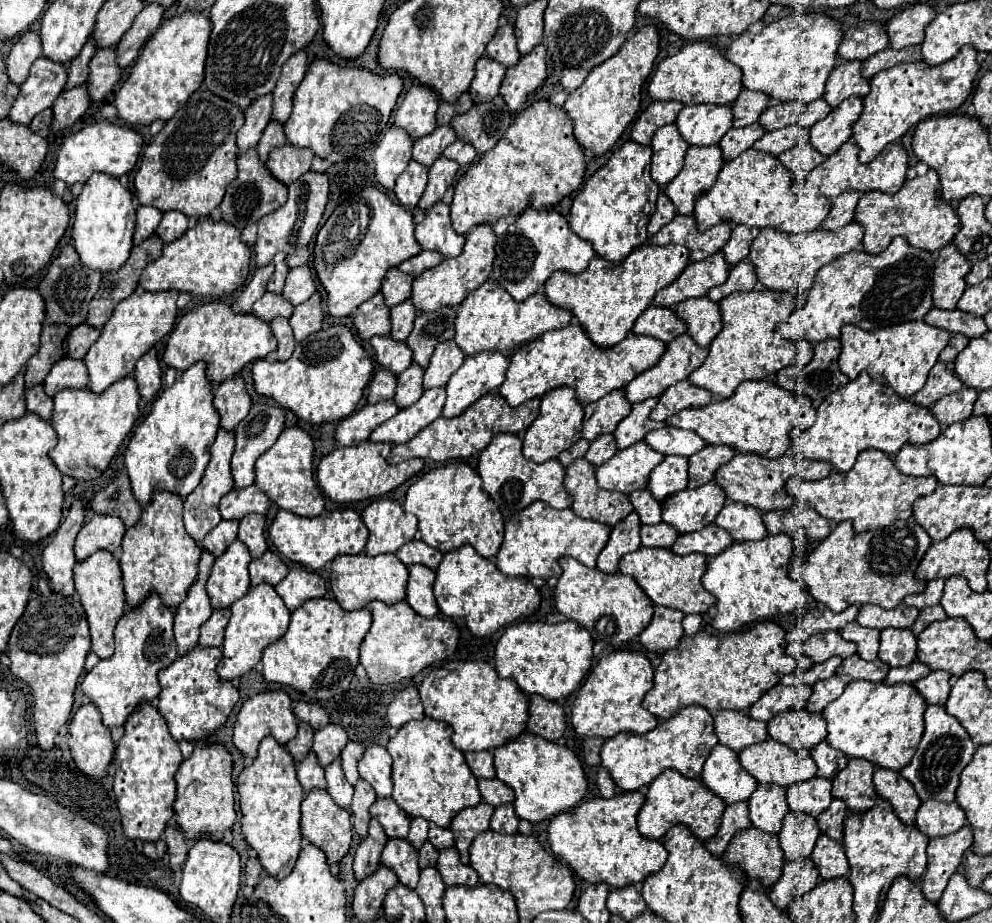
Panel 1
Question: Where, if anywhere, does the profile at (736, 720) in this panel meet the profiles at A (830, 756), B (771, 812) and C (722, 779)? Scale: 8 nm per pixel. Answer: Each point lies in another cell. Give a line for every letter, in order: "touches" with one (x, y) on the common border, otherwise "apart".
A: apart
B: apart
C: touches (728, 747)

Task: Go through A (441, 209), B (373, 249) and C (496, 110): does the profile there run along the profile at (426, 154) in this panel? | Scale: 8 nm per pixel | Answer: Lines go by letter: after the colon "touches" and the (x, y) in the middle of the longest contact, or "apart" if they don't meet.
A: apart
B: apart
C: touches (454, 129)

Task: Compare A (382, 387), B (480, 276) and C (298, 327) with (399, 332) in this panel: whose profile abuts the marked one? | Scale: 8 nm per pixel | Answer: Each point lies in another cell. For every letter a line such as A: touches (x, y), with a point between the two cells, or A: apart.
A: apart
B: touches (413, 305)
C: apart

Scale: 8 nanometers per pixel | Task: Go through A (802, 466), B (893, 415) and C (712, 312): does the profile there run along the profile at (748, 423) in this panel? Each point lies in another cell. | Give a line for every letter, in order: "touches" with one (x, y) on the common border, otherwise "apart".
A: touches (760, 454)
B: touches (799, 425)
C: apart

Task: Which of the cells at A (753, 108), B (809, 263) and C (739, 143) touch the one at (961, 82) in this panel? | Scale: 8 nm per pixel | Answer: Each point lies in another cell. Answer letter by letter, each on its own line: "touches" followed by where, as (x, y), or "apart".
A: apart
B: apart
C: apart

